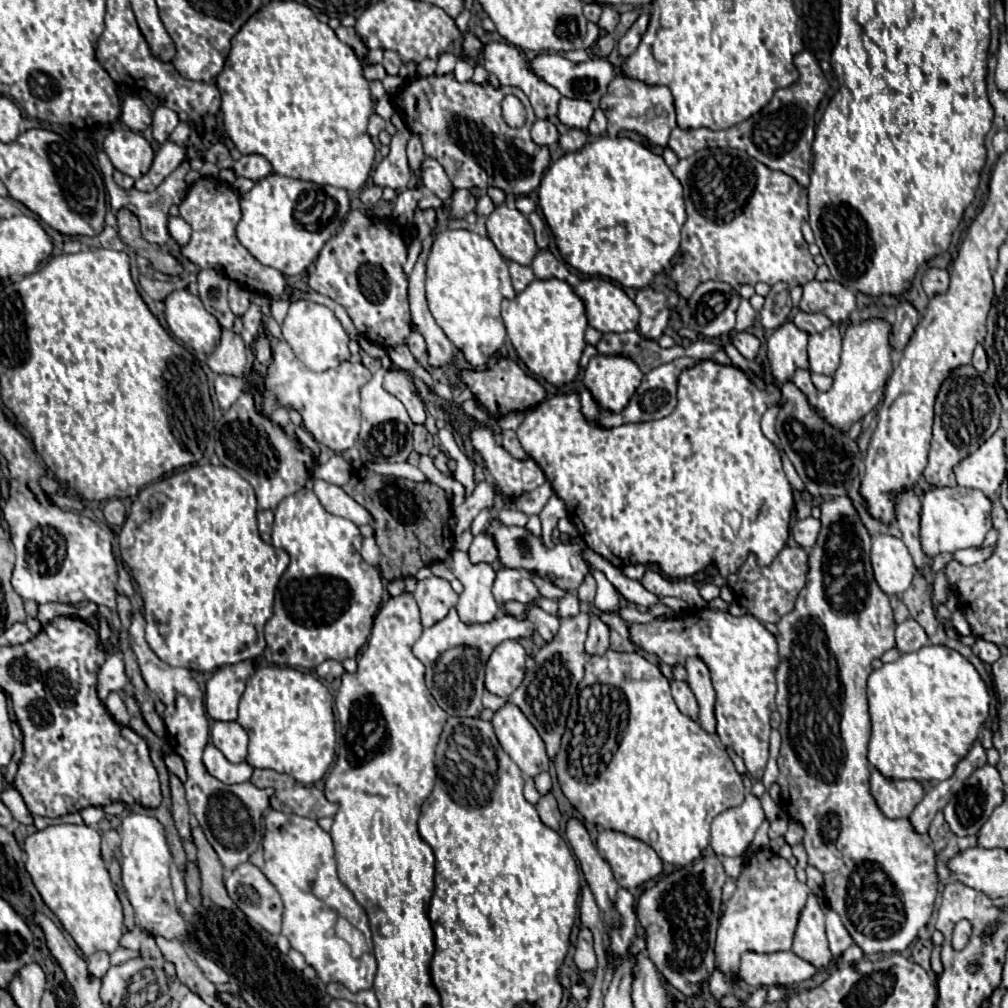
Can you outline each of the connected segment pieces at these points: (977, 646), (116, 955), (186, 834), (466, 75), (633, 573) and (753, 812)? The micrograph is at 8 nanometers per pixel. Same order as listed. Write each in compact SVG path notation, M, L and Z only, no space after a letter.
M976 636L976 642L972 644L972 652L986 664L994 664L1000 658L998 646L988 642L988 640L984 640L984 638L980 638L980 636Z
M119 946L111 955L110 955L110 964L112 966L120 964L120 962L126 962L128 958L136 956L136 952L123 948Z
M170 774L170 788L172 788L172 814L174 814L176 828L178 828L178 832L184 840L192 840L190 808L188 808L188 802L186 802L184 786L174 774Z
M460 56L458 62L456 62L456 70L454 70L454 74L456 74L456 80L460 80L460 82L470 80L472 74L474 74L474 68L472 68L470 60L466 60L464 56Z
M630 564L621 568L621 572L630 579L640 581L646 572L647 566L642 564Z
M746 794L740 806L720 812L712 822L712 850L718 856L742 856L758 826L764 820L764 810L754 794Z

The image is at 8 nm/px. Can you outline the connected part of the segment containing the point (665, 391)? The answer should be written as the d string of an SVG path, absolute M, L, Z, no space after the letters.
M682 356L682 358L676 358L668 364L662 364L654 370L650 370L648 374L644 374L640 386L636 388L634 396L630 398L630 402L626 404L626 408L622 412L610 412L610 410L604 410L600 408L600 426L604 428L614 428L614 426L622 426L622 424L628 424L628 422L648 422L648 420L658 420L658 418L664 418L668 416L674 408L676 408L676 382L678 382L678 374L682 370L686 370L688 366L694 366L698 360L694 358L688 358L688 356Z

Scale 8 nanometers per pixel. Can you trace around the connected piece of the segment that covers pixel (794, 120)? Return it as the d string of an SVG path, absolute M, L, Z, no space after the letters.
M800 52L794 58L794 66L798 68L798 80L788 88L778 88L760 112L750 116L748 120L726 128L726 130L710 130L710 128L676 128L672 130L668 146L676 152L678 158L688 158L692 152L702 148L738 148L748 152L758 162L766 164L772 170L780 170L800 186L808 186L808 172L812 160L812 140L814 140L814 112L828 90L828 82L818 66L818 60L810 52Z

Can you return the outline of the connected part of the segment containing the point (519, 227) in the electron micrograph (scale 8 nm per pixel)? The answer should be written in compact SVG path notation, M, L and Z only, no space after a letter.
M496 206L486 218L486 230L488 238L506 260L530 264L536 256L538 246L534 242L534 230L526 216L514 206Z

